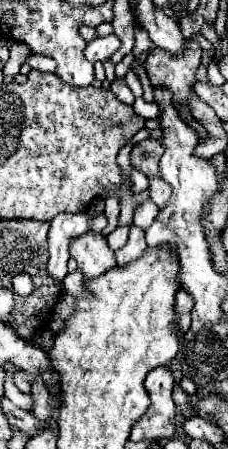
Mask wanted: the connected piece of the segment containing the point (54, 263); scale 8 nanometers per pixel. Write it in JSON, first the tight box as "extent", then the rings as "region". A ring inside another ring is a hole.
{"extent":[48,212,94,284],"region":[[[80,212],[80,214],[58,214],[50,222],[48,230],[48,246],[50,246],[50,260],[48,260],[48,274],[60,284],[66,276],[66,262],[70,258],[68,246],[72,238],[78,234],[90,232],[88,222],[94,218],[94,212]]]}

